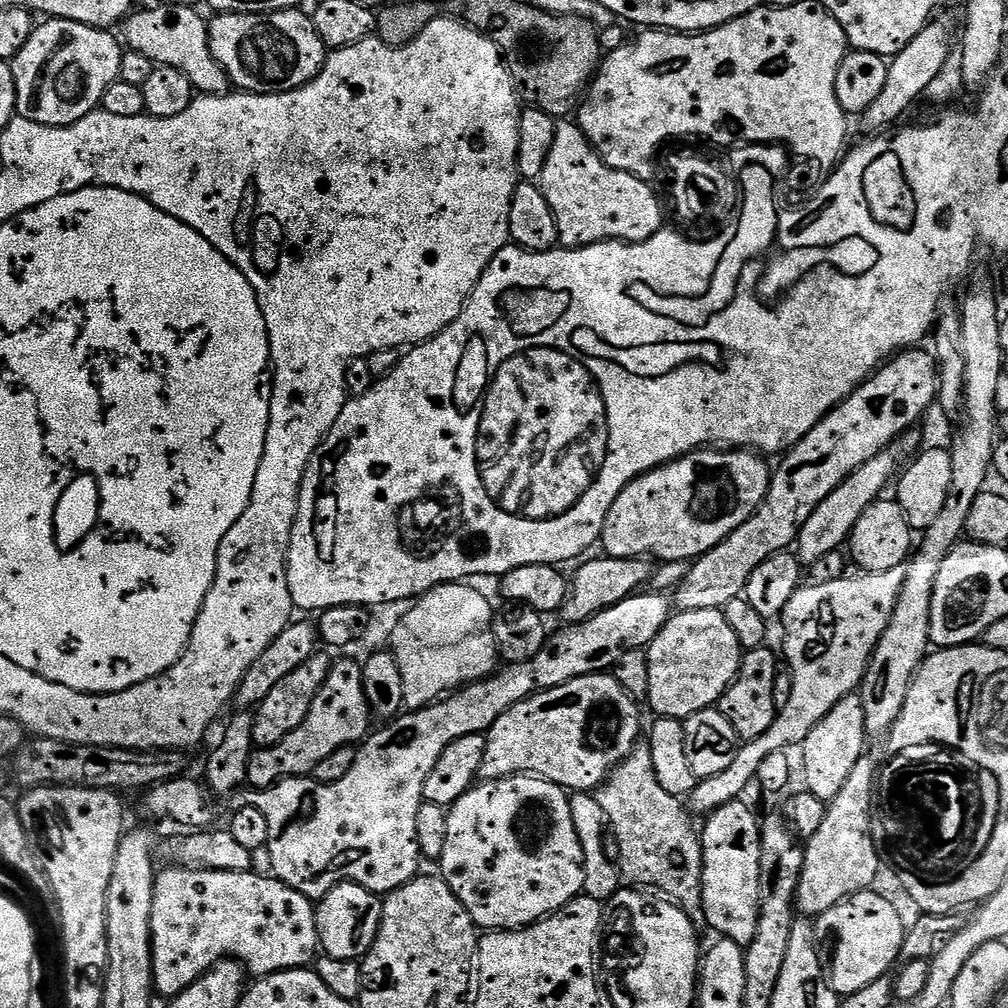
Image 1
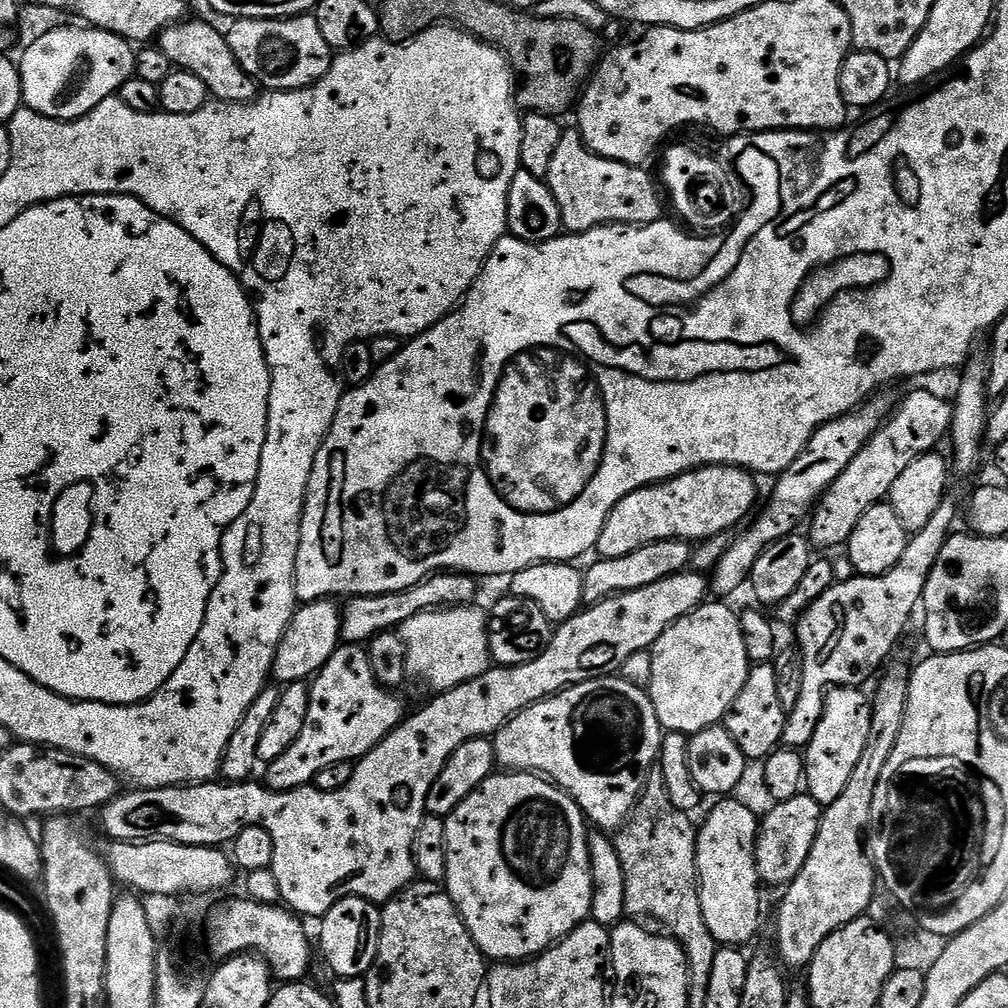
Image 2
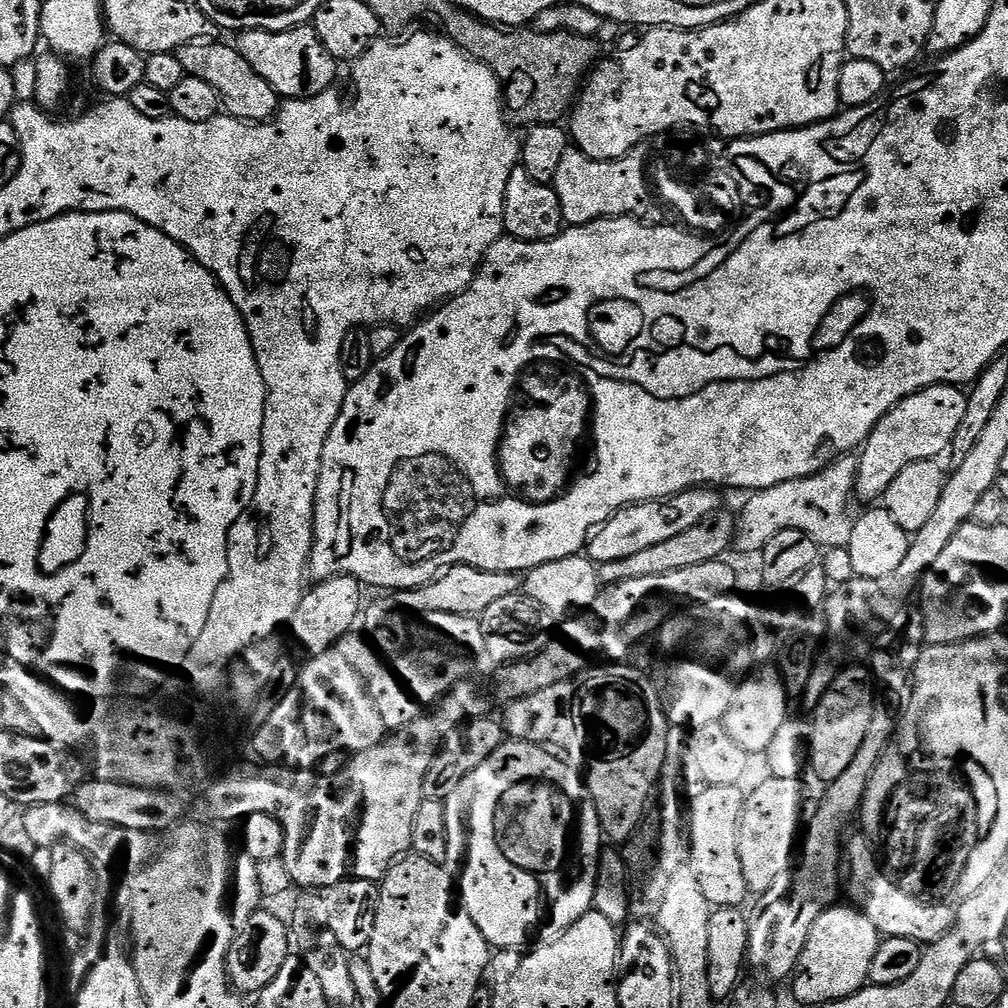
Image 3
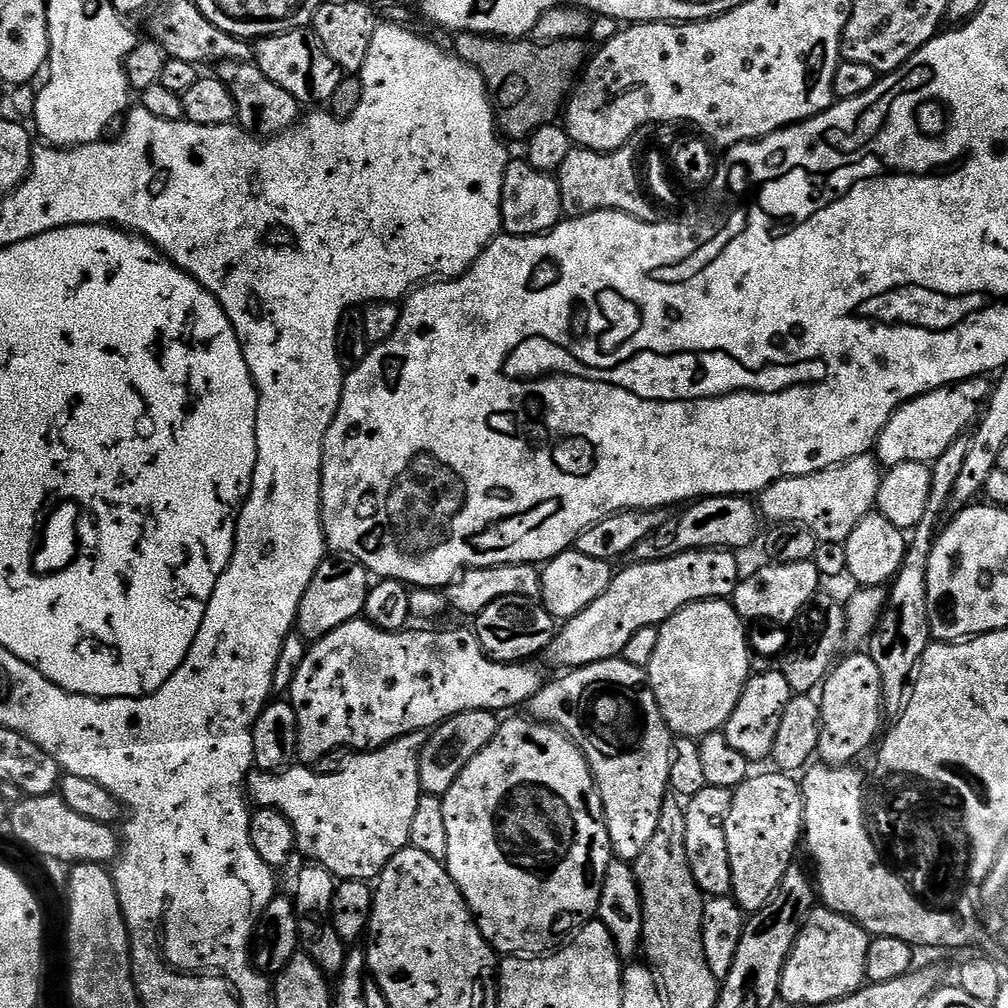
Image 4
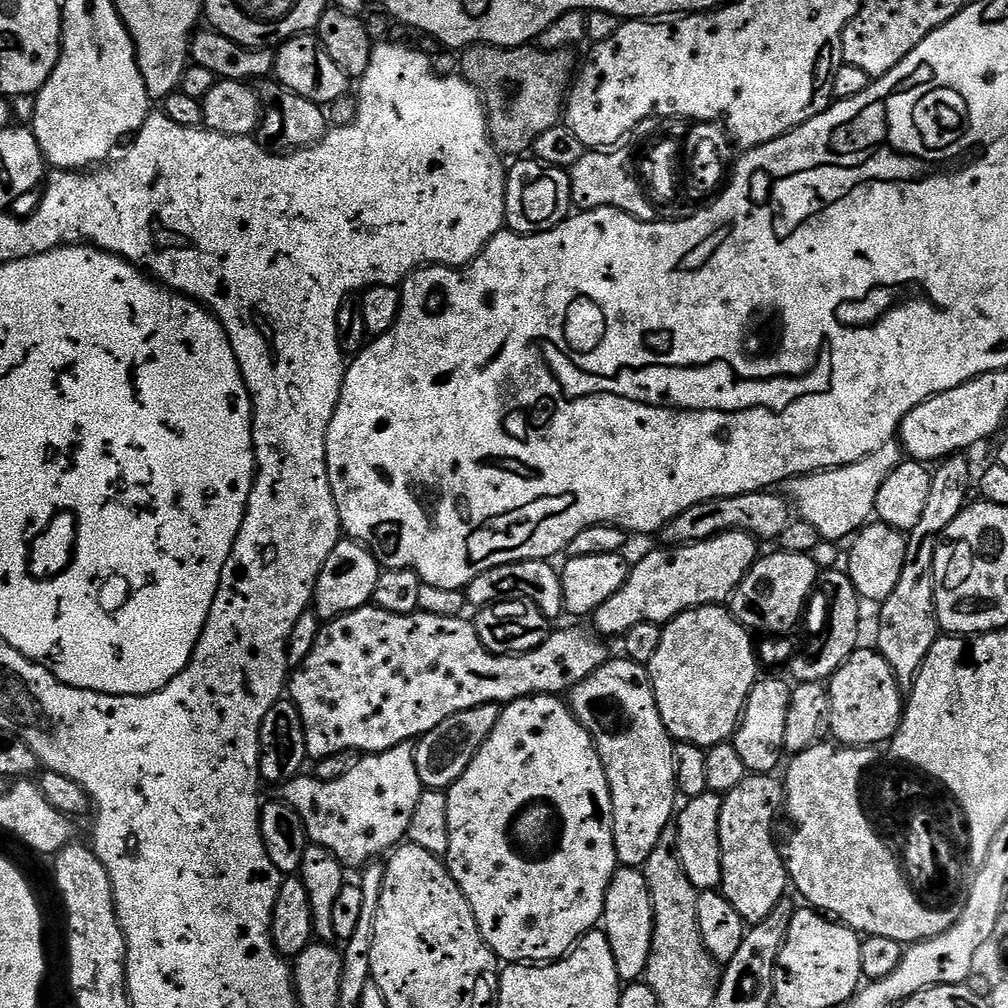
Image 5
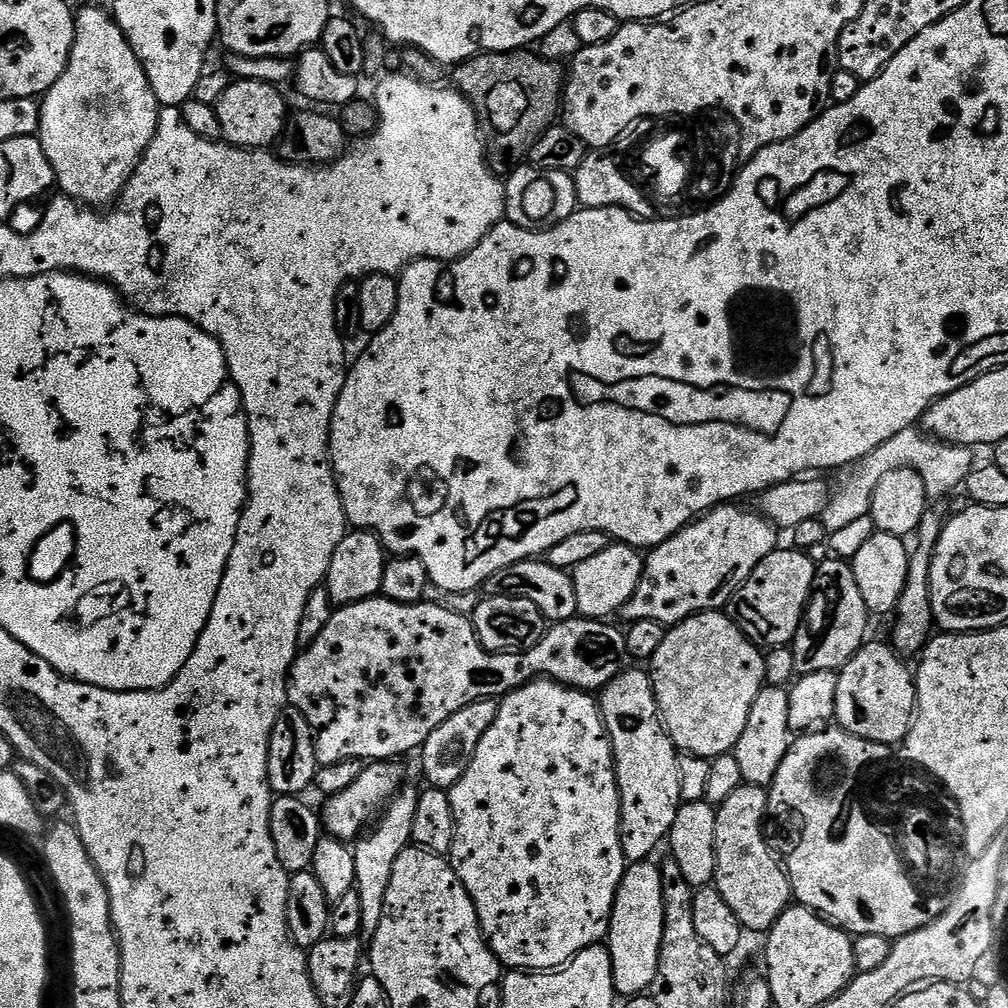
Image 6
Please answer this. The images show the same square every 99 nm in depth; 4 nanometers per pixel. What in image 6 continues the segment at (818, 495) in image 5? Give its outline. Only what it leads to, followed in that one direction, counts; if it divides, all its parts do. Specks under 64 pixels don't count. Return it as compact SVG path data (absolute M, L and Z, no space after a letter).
M916 426L901 430L899 434L894 434L894 438L882 442L882 446L870 450L870 454L856 461L843 473L844 481L838 486L835 485L822 517L826 530L829 534L844 532L847 528L854 527L863 516L865 519L872 511L874 489L878 487L878 482L882 482L883 476L890 474L890 470L899 468L914 470L926 486L929 501L940 502L936 500L950 495L968 479L974 467L972 452L973 449L967 444L948 444L944 440L929 436Z

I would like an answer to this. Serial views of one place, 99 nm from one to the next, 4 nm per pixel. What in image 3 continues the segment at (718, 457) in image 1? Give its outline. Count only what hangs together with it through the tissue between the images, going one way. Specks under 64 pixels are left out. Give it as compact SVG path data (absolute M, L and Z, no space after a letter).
M705 486L680 492L667 502L630 504L626 508L619 508L605 524L593 531L586 545L586 555L593 564L599 566L606 562L618 562L618 558L626 558L630 554L639 554L658 542L666 542L690 530L690 526L702 522L710 514L721 511L719 494L719 491Z

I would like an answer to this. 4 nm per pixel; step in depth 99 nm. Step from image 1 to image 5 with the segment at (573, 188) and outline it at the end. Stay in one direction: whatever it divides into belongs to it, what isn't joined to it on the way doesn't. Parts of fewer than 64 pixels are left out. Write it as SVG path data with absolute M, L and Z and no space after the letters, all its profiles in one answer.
M588 150L570 170L572 202L577 209L589 212L595 208L616 208L630 214L635 220L652 224L658 209L640 189L640 184L628 173L628 156L620 150Z

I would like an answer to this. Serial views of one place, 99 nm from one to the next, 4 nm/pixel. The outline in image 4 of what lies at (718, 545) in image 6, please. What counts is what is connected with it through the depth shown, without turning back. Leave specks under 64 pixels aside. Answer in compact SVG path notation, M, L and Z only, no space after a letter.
M701 550L645 564L629 563L629 568L613 575L610 586L586 610L567 617L568 625L557 631L550 655L568 670L617 659L638 630L666 623L687 604L731 597L742 579L736 556L732 550Z

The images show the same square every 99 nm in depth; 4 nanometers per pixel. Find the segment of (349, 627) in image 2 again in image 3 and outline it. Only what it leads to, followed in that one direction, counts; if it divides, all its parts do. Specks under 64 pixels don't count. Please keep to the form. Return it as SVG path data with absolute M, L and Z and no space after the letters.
M458 564L418 588L405 588L397 591L395 603L408 614L433 612L434 614L458 614L478 618L492 603L498 602L498 598L517 595L521 588L522 580L517 573L491 572L490 570L478 570L474 566Z

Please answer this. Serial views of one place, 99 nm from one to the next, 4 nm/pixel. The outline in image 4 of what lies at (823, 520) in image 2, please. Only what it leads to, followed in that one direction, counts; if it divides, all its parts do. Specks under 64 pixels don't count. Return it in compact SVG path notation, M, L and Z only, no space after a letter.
M984 378L964 380L961 384L927 392L903 404L892 415L890 422L886 422L882 434L876 440L876 459L885 469L890 469L902 466L902 462L918 462L930 466L938 458L942 458L942 454L946 454L946 450L950 450L950 446L963 437L960 435L964 431L967 433L977 423L982 409L992 395L993 385L987 384L988 382Z

